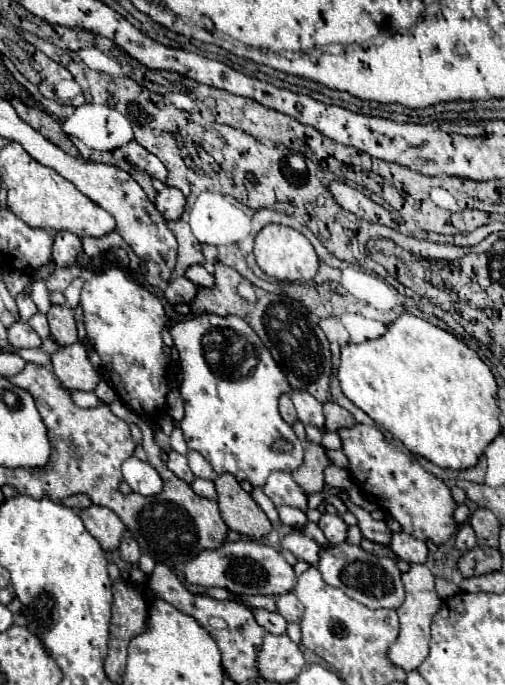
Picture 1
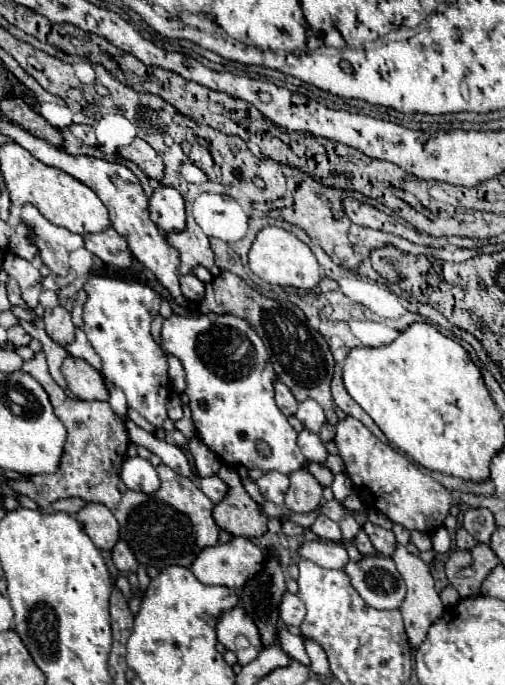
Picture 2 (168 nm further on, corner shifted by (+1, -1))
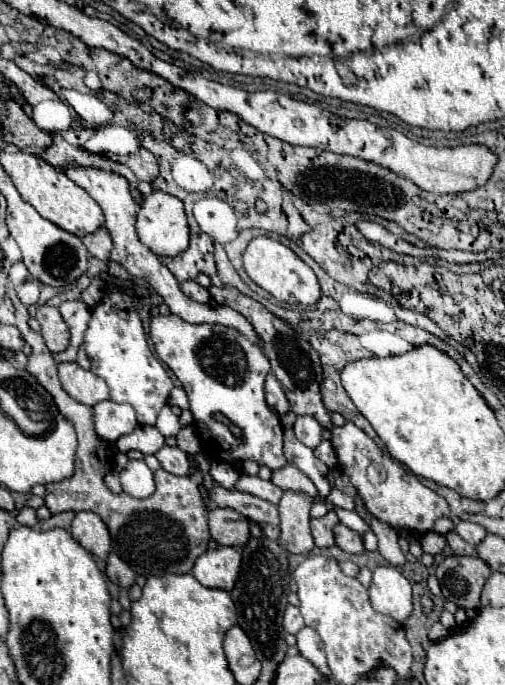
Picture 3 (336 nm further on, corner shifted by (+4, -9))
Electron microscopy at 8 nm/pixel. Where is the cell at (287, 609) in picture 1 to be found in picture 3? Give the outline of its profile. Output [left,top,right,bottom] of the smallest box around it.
[284,604,304,634]

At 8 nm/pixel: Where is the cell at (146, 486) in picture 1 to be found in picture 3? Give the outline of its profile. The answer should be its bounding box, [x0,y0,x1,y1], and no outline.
[120,460,154,498]

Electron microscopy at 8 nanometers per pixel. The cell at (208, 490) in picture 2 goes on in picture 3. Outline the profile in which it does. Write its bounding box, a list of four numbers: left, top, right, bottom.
[210,486,278,524]

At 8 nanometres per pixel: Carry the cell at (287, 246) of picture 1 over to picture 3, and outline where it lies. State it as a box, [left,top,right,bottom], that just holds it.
[244,236,320,306]

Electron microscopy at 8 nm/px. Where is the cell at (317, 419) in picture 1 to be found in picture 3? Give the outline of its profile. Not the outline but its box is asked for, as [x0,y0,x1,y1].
[294,416,322,448]

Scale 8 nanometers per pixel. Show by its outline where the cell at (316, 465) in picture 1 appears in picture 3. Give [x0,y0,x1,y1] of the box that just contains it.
[278,492,314,554]

